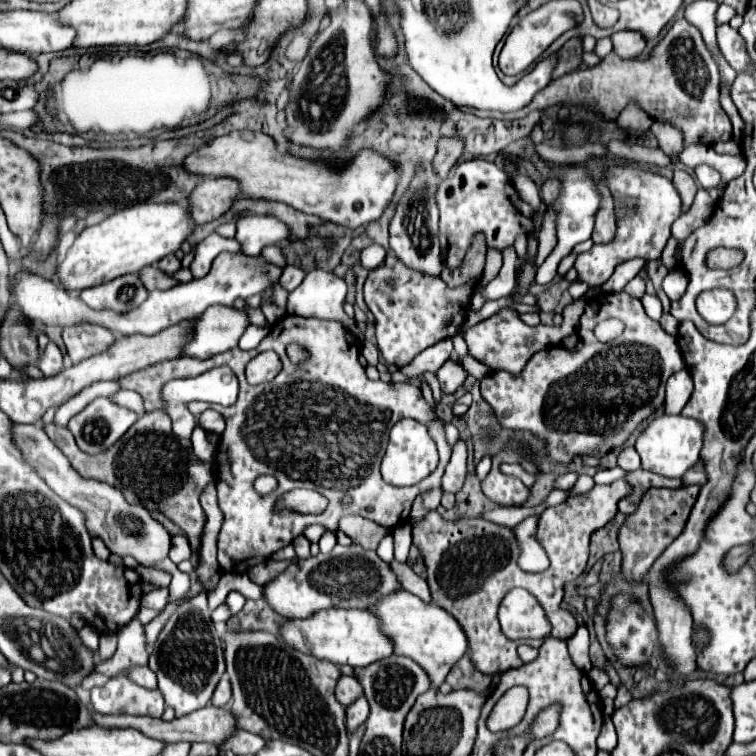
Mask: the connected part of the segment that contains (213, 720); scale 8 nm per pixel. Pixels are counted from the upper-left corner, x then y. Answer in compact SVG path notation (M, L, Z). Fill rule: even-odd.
M207 704L205 708L187 714L183 718L165 722L161 718L151 718L151 716L127 716L127 714L119 714L119 716L103 716L93 712L91 716L95 716L95 724L97 726L107 726L107 728L135 728L139 732L143 732L145 736L151 736L155 740L163 740L163 742L211 742L215 746L219 746L233 730L235 730L235 718L231 716L231 712L223 710L223 708L215 708L211 704Z

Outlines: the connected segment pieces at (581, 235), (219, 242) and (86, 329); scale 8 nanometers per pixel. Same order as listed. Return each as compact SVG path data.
M581 168L557 170L557 178L563 182L559 200L553 204L553 208L559 212L559 218L557 218L557 238L559 238L559 242L557 242L555 250L547 256L547 260L537 268L537 276L535 276L537 284L549 284L557 276L557 266L559 266L561 258L567 256L575 244L585 242L585 240L591 238L593 224L595 224L595 212L599 208L597 188L595 188L595 184L591 182L591 176L585 170L581 170Z
M217 232L209 234L199 246L197 246L197 254L195 260L191 264L191 272L197 278L207 276L207 272L211 270L213 260L221 254L221 252L241 252L241 244L235 238L223 238Z
M79 324L63 330L63 342L73 364L79 364L79 360L103 352L103 348L109 348L115 340L117 334L93 324Z

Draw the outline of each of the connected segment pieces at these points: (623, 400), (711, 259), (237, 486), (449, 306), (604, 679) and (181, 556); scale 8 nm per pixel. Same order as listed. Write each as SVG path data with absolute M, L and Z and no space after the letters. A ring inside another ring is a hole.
M627 292L601 294L587 304L581 316L581 342L581 350L575 352L569 352L563 346L553 346L549 350L537 352L519 374L491 372L481 380L481 396L495 410L501 426L531 430L547 442L549 454L555 454L555 460L563 464L569 464L573 456L603 456L611 448L621 446L629 438L629 434L655 412L657 404L659 408L663 406L667 378L685 368L683 356L677 350L677 340L669 336L659 326L659 322L651 320L645 314L641 302ZM607 318L623 320L625 332L619 338L603 344L595 338L593 330L601 320Z
M715 248L707 254L707 266L709 268L733 268L743 262L743 252L735 248Z
M287 314L271 328L271 332L255 350L245 352L241 348L233 348L207 360L183 356L117 380L119 388L141 394L145 410L151 412L165 410L161 390L167 380L193 378L215 364L225 364L235 370L243 392L239 392L239 398L233 406L225 408L217 404L189 404L189 410L195 416L207 408L215 408L223 414L227 424L215 454L217 500L223 512L217 550L219 566L225 572L249 572L249 568L265 562L271 554L291 544L293 538L297 538L309 524L323 524L335 532L343 516L359 514L381 526L393 528L401 522L401 518L409 516L415 496L441 486L441 476L451 456L451 446L447 444L443 424L439 418L435 418L435 412L429 408L417 386L409 382L385 384L369 380L365 376L365 368L359 364L359 348L359 340L355 340L355 336L351 336L351 332L339 322ZM289 344L299 344L309 350L309 358L295 366L285 352ZM265 350L275 350L279 354L283 370L273 382L251 386L243 374L245 366L251 360L251 354ZM403 418L413 418L427 426L429 436L439 448L439 466L419 484L399 488L381 478L379 464L383 460L391 428ZM261 474L277 478L277 488L265 496L259 496L259 492L253 488L255 478ZM295 488L317 488L329 500L329 508L317 516L303 516L287 510L273 512L273 502L279 498L279 494ZM343 494L353 494L353 504L339 504L339 496Z
M389 250L385 262L379 268L371 270L365 282L365 302L375 316L377 346L383 358L393 366L405 366L425 348L459 334L465 316L471 310L471 296L475 292L475 286L479 284L481 276L449 290L439 276L427 276L425 272L407 268Z
M593 666L591 672L589 672L589 680L593 682L595 690L601 690L607 682L609 682L609 676L605 672L605 668L599 668L599 666Z
M179 534L179 536L173 536L173 542L171 542L171 552L169 552L169 558L179 564L181 560L191 560L193 552L191 552L191 544L187 540L187 536Z

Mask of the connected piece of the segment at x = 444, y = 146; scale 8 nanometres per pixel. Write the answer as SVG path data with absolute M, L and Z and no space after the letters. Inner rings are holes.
M441 140L439 142L433 166L435 166L441 180L449 174L451 166L455 166L461 160L461 156L463 156L463 142L461 140Z

